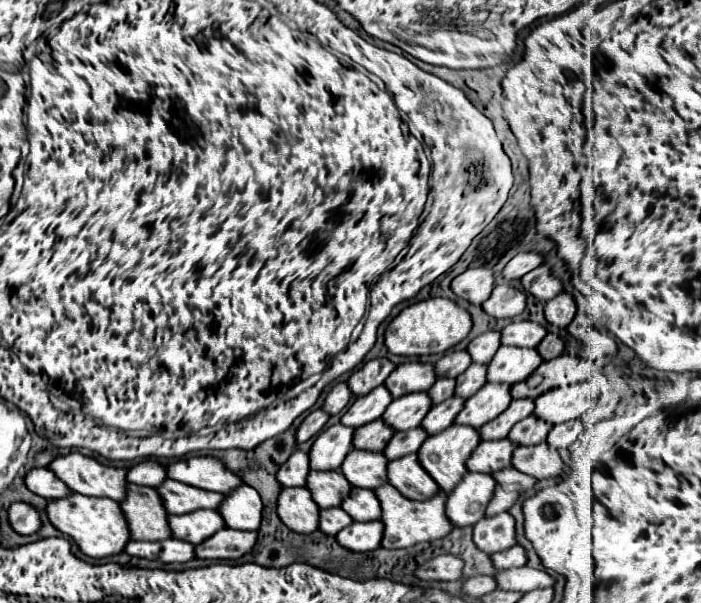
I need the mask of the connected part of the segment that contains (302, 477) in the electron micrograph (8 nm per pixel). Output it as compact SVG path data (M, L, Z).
M295 450L277 472L277 480L285 488L301 488L307 484L307 474L309 474L307 452Z

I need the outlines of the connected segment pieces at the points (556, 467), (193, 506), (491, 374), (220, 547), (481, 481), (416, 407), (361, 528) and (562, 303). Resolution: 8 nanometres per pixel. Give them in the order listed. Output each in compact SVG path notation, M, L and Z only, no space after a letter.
M545 442L537 446L519 446L513 452L511 466L523 474L533 476L535 480L559 476L563 470L563 462L557 452L545 448Z
M165 480L157 486L157 494L163 500L163 506L169 514L189 514L201 508L217 510L221 504L221 494L205 492L199 488L189 488L185 484L177 484L173 480Z
M501 346L487 366L487 382L513 386L521 380L527 380L541 362L543 360L537 356L533 348L527 350L527 348Z
M221 528L221 532L195 546L195 556L203 560L237 560L247 554L255 542L257 532Z
M467 472L457 488L447 496L445 514L453 526L475 526L485 518L485 508L493 496L495 480L479 472Z
M427 392L405 394L387 406L381 420L395 432L403 432L403 430L417 428L425 418L425 414L429 412L429 408L431 404Z
M353 522L349 528L337 534L337 542L353 552L371 552L381 546L383 524L375 522Z
M561 292L549 304L545 304L545 320L557 328L567 328L575 316L575 302L567 292Z

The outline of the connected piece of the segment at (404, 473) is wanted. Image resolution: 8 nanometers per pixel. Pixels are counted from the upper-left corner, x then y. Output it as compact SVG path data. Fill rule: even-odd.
M409 454L387 464L389 484L395 486L409 500L429 500L439 494L439 486L417 464L417 456Z

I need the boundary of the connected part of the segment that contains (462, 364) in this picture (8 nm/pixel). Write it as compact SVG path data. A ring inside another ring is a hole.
M465 350L449 352L435 362L435 372L437 378L457 378L461 372L469 368L469 364L471 364L471 356L467 356Z

